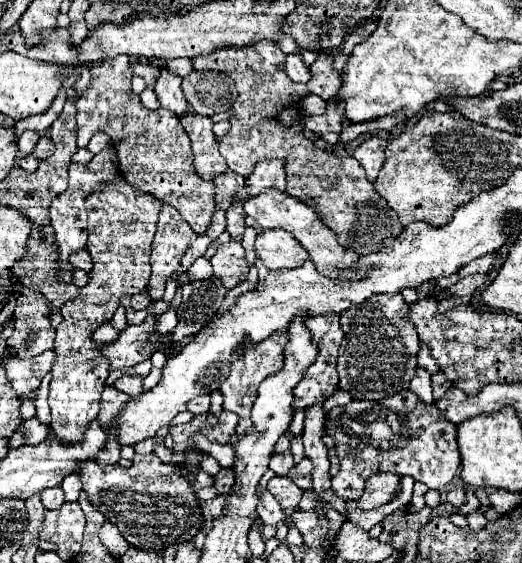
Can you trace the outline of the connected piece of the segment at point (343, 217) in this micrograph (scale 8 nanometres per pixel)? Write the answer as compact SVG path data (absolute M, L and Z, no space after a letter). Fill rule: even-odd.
M260 40L260 42L244 46L244 48L224 46L224 50L218 48L212 54L200 56L192 62L194 62L194 70L218 70L218 72L228 74L236 84L238 98L232 106L236 112L234 118L230 120L232 128L226 136L220 138L220 154L224 156L228 170L246 178L252 174L254 166L259 161L275 158L285 159L285 171L288 176L286 178L286 182L288 182L286 192L290 196L298 198L300 202L306 202L308 206L312 206L316 210L316 214L320 216L320 220L336 234L340 246L348 246L356 254L372 254L376 250L382 250L400 234L402 224L398 222L396 212L386 204L386 200L368 182L360 162L356 162L356 158L352 158L352 156L336 156L332 152L324 152L324 160L322 160L318 146L314 142L310 142L306 136L302 136L300 100L308 94L308 90L306 90L306 84L296 84L286 76L284 52L274 42Z

